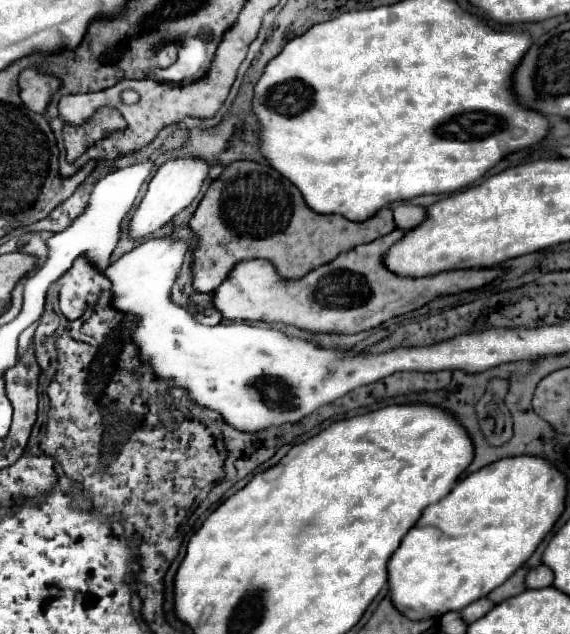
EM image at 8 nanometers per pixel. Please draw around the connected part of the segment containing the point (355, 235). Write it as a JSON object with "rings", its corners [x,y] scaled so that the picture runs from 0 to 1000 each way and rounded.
{"rings":[[[419,252],[395,262],[388,278],[370,287],[332,347],[335,363],[349,372],[339,397],[339,451],[349,461],[374,461],[412,416],[440,407],[468,407],[486,416],[500,438],[525,438],[605,394],[682,369],[689,353],[689,334],[679,325],[640,350],[616,350],[595,338],[556,338],[535,322],[518,290],[486,268],[440,252]]]}

